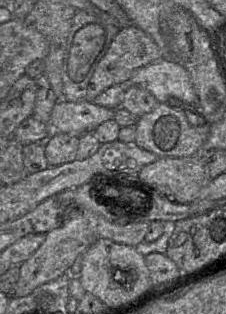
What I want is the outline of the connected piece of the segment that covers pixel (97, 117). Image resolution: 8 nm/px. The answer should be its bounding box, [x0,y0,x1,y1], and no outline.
[49,100,114,137]

